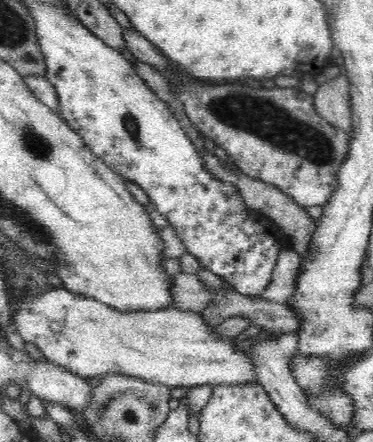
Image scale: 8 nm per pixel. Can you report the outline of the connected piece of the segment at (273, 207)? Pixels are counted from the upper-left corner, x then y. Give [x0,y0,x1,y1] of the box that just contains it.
[200,148,318,257]

